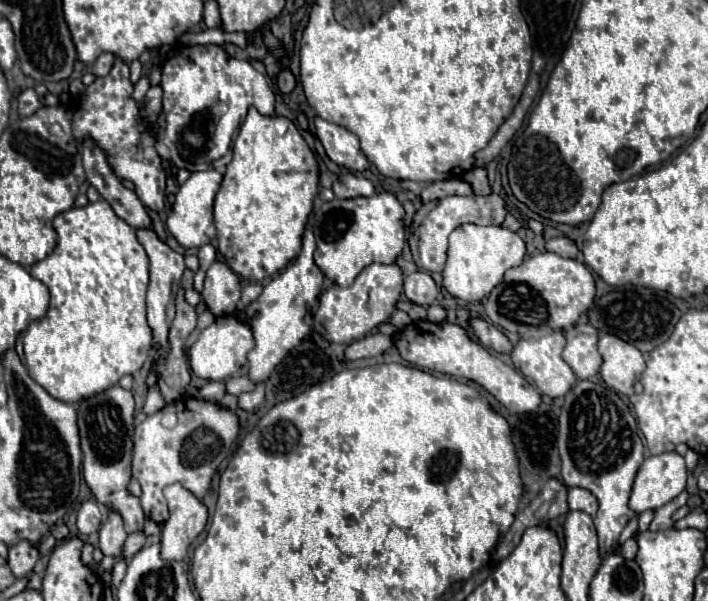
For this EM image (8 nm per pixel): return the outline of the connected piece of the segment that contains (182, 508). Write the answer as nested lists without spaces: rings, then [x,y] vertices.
[[[182,484],[168,486],[164,496],[168,500],[170,518],[162,526],[162,558],[182,560],[188,554],[190,542],[204,530],[208,510]]]

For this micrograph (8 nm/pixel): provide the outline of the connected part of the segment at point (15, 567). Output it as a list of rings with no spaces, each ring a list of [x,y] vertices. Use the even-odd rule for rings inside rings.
[[[22,540],[8,548],[8,564],[16,578],[28,576],[38,560],[38,548],[28,540]]]

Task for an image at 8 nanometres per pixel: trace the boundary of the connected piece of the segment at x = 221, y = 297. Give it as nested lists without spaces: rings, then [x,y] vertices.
[[[214,262],[206,274],[202,298],[214,316],[230,316],[240,302],[238,276],[222,262]]]

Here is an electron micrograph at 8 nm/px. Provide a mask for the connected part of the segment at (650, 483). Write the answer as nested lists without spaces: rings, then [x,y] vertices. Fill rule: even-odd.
[[[662,452],[648,456],[634,480],[630,508],[642,512],[648,508],[660,508],[674,500],[686,488],[688,470],[684,458],[678,452]]]

